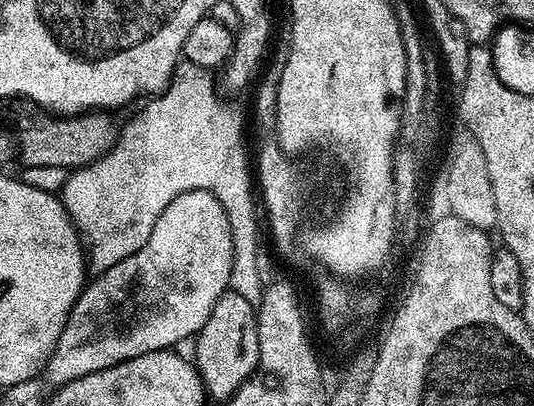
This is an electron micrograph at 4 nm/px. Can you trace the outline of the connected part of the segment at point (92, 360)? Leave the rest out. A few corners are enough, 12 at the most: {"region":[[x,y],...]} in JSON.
{"region":[[182,192],[95,275],[49,387],[195,338],[229,289],[230,215]]}

